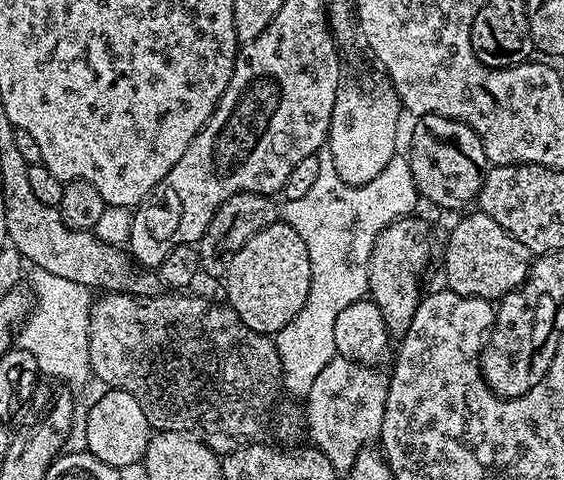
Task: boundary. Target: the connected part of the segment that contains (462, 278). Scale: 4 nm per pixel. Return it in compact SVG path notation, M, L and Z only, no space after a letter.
M478 209L467 214L462 216L464 219L447 235L447 248L443 251L443 275L447 278L446 290L457 293L461 297L498 301L511 291L516 291L524 283L532 265L533 256L529 248L521 245L521 241L517 241L517 237L505 233L505 229L501 229L501 225L493 221L493 217L489 217Z

